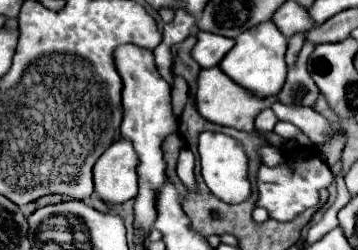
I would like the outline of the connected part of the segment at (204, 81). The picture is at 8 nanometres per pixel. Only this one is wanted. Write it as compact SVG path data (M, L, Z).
M218 66L216 68L208 68L202 70L198 76L198 92L196 92L196 104L198 104L198 112L220 126L232 126L244 132L252 132L254 130L254 118L264 110L270 108L278 98L270 96L268 100L260 100L260 96L252 96L246 88L240 88L232 78L228 78Z

